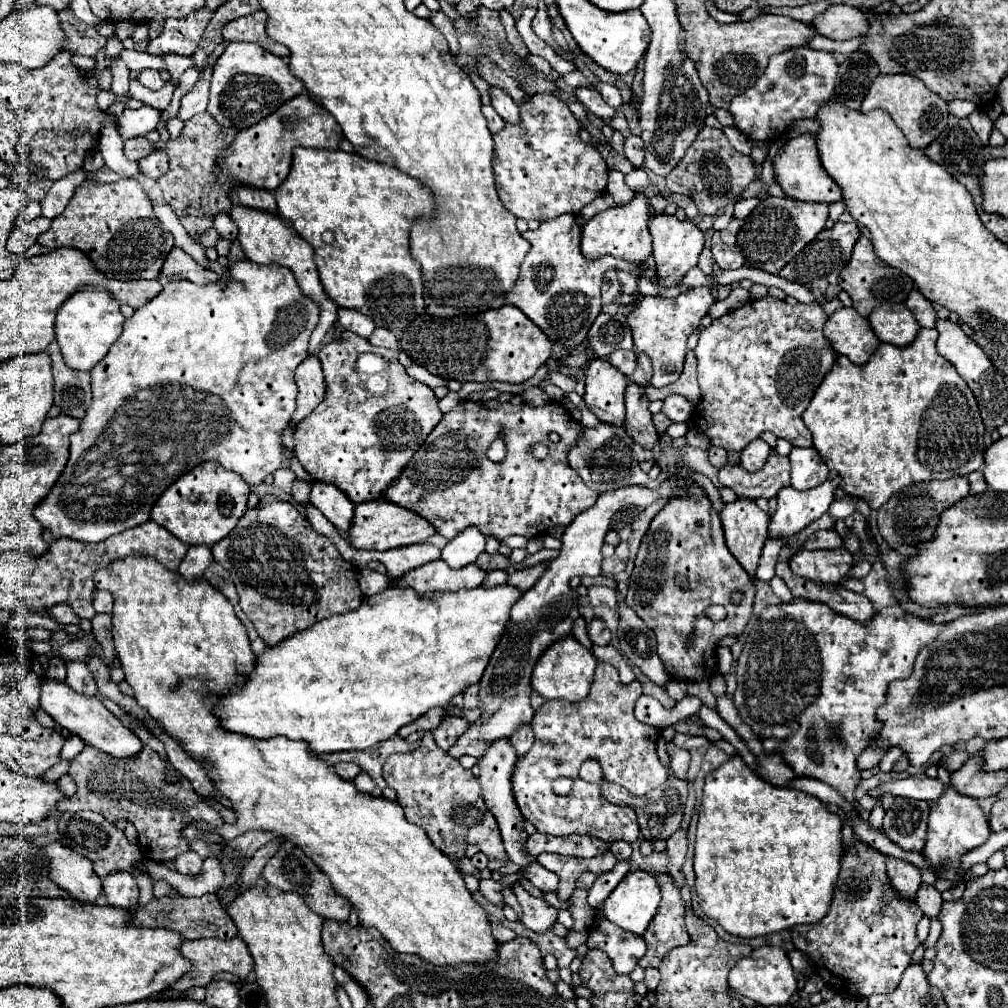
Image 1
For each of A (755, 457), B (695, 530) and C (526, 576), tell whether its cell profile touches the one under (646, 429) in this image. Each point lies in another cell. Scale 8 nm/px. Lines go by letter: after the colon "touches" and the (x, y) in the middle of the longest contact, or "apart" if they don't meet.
A: apart
B: apart
C: apart

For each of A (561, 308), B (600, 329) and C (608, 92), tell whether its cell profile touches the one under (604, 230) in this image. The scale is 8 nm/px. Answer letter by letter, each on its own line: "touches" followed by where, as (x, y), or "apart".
A: touches (601, 256)
B: apart
C: apart

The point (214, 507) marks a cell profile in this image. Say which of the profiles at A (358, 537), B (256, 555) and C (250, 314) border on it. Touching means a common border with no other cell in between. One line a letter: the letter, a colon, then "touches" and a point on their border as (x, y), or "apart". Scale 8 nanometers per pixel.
A: apart
B: touches (232, 529)
C: touches (192, 468)

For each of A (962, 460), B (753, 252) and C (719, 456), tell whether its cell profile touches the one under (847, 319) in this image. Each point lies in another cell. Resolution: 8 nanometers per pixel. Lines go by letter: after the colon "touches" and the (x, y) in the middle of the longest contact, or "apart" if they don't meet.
A: touches (860, 364)
B: apart
C: apart

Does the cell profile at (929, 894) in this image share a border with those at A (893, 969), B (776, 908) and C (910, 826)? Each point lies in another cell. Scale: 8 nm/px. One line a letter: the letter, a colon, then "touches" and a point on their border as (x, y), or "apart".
A: touches (919, 906)
B: apart
C: apart

